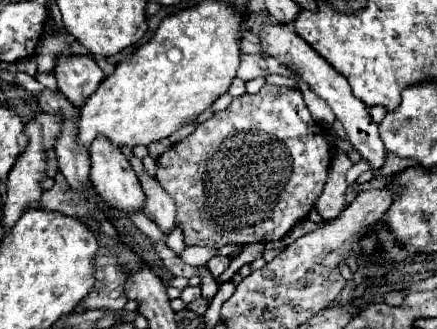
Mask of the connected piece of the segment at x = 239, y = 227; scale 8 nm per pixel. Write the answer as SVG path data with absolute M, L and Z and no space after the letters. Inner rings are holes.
M264 85L256 95L234 97L224 111L214 113L192 135L172 145L156 163L156 179L176 203L176 223L184 231L184 243L218 249L228 243L246 245L282 239L314 207L326 183L330 161L332 145L326 129L312 119L302 91Z

